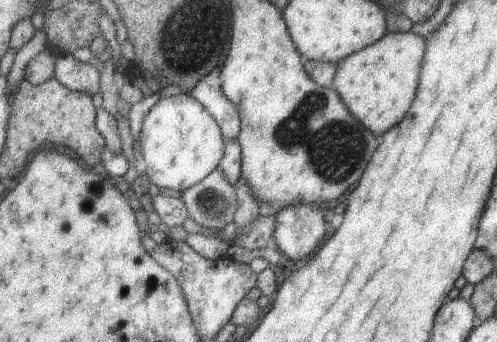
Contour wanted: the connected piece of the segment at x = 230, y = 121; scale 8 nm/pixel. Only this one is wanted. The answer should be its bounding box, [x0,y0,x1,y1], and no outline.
[189,61,239,143]

